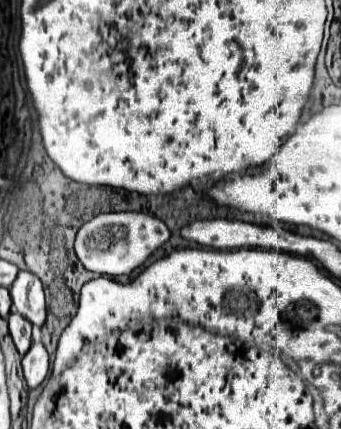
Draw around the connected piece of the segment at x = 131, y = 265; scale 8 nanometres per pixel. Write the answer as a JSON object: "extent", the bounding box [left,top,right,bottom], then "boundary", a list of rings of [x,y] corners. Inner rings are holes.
{"extent":[74,211,170,277],"boundary":[[[136,211],[104,213],[104,215],[96,215],[94,219],[90,219],[80,227],[74,249],[86,269],[110,277],[130,277],[168,239],[170,239],[170,231],[166,223],[152,215],[136,213]]]}

